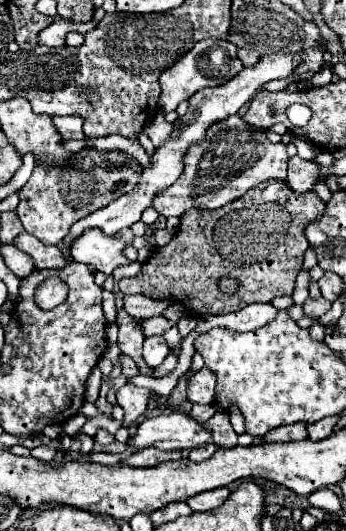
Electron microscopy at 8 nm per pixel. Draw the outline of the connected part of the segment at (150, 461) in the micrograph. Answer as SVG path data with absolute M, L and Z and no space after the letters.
M151 447L151 449L143 449L143 451L129 455L127 459L121 461L121 465L127 465L127 467L157 467L165 461L177 461L177 459L181 459L181 451L165 453L165 451Z

